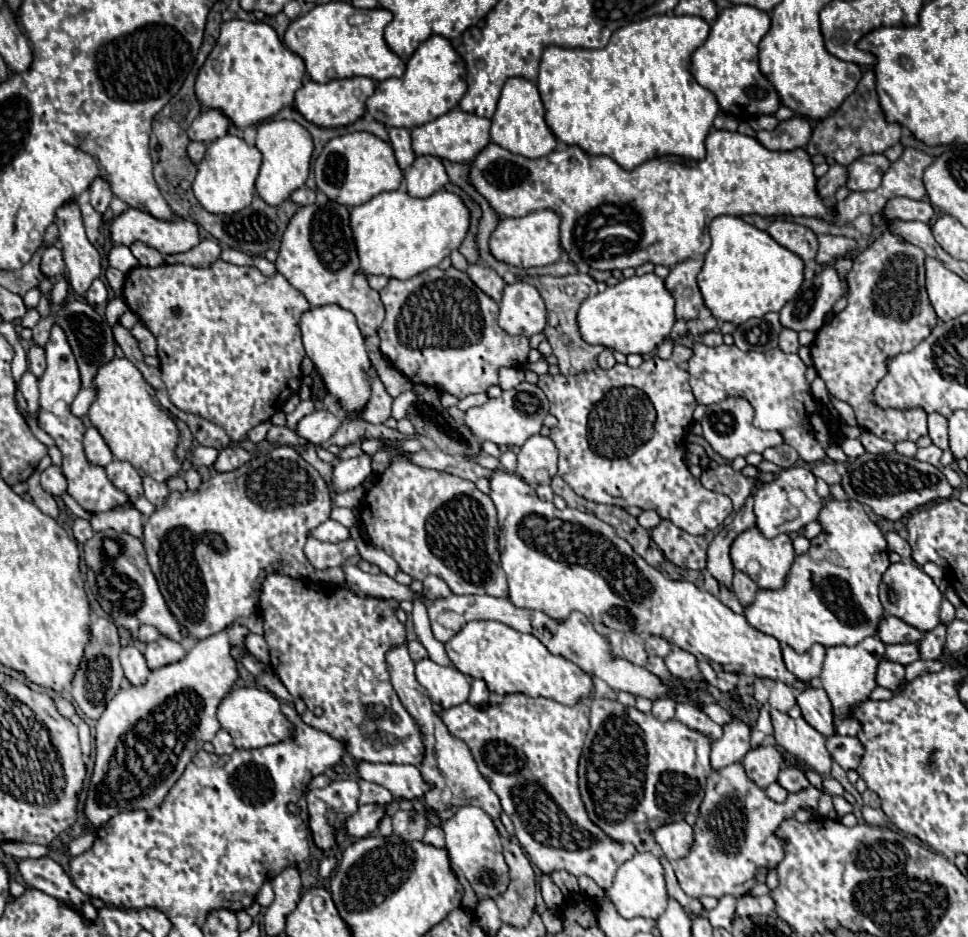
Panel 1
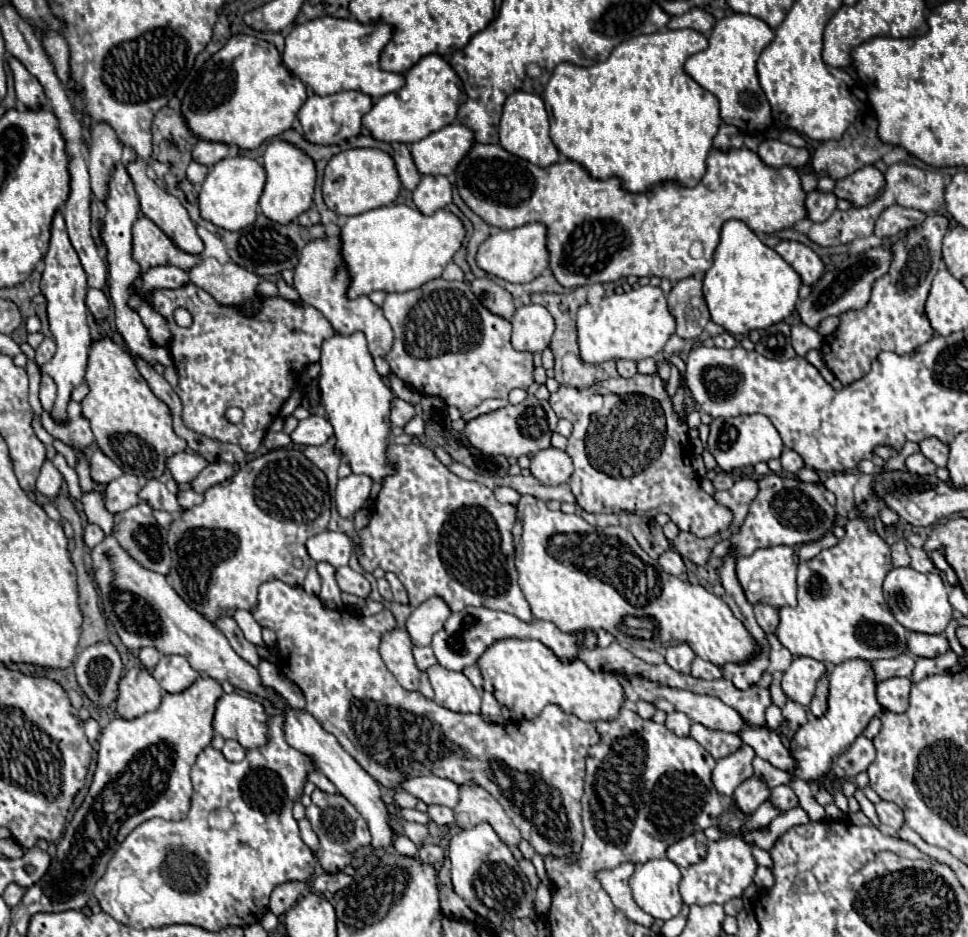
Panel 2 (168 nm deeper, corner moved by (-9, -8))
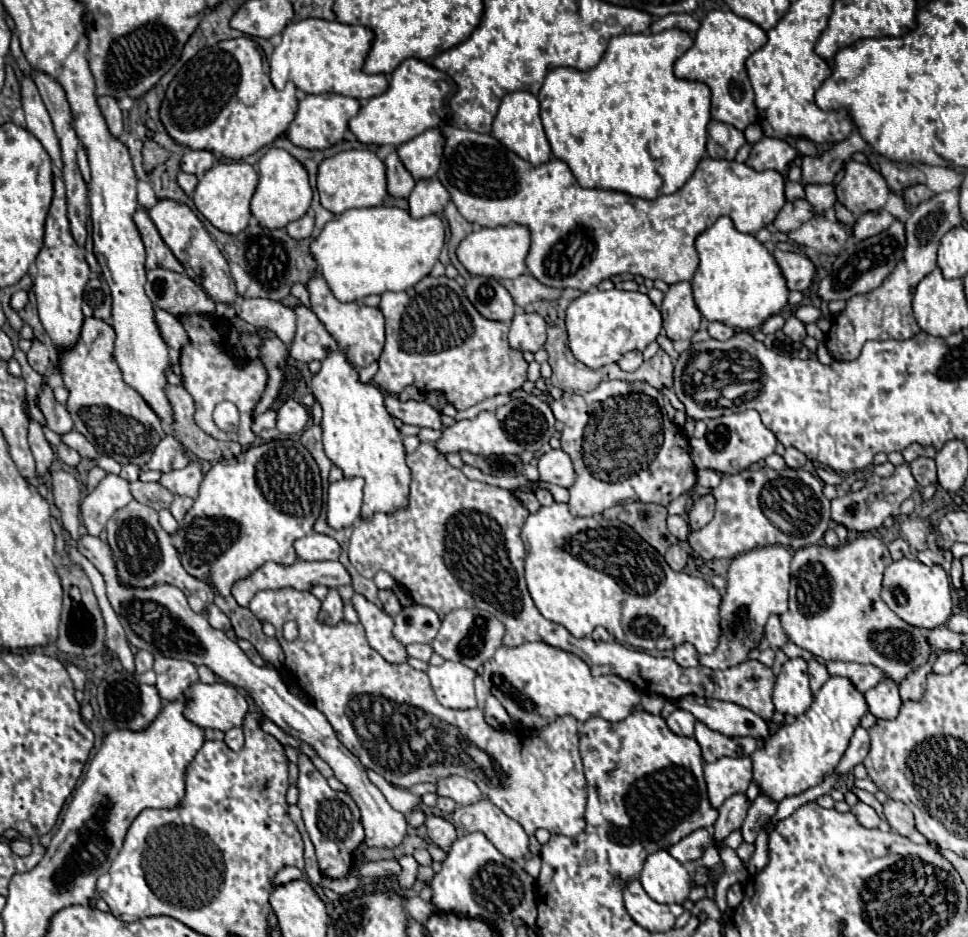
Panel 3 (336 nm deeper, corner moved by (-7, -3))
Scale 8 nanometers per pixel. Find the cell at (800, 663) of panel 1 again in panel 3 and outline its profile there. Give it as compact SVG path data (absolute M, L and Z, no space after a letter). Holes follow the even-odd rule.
M789 659L775 681L773 705L783 715L799 717L813 703L813 693L809 687L807 661L805 659Z

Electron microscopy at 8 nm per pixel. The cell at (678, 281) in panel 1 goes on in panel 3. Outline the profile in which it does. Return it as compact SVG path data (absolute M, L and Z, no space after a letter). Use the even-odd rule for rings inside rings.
M683 281L669 287L661 305L661 315L663 327L671 341L685 341L695 335L701 323L701 315L693 303L691 283Z

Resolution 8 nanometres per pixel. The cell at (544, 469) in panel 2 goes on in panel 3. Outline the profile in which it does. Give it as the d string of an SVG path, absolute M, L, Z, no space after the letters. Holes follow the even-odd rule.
M551 449L539 459L539 473L543 481L565 489L569 489L575 483L575 471L571 459L561 449Z

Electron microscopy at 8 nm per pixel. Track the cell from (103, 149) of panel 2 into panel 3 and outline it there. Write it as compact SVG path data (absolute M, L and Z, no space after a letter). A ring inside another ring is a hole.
M103 95L103 97L99 97L99 107L103 111L107 125L109 125L109 131L119 137L123 131L123 115L121 115L121 107L119 107L117 99Z

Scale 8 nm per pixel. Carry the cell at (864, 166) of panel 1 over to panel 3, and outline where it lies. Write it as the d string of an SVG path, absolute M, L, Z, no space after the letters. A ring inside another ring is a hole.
M849 161L845 165L845 177L835 185L835 193L837 201L843 203L855 217L883 209L891 195L883 175L857 161Z

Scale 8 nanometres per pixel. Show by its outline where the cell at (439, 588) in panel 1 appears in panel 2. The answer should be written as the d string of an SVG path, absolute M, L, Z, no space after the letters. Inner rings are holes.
M433 596L411 612L407 620L407 632L417 646L429 646L433 634L443 628L449 616L451 608L447 606L447 602L439 596Z

